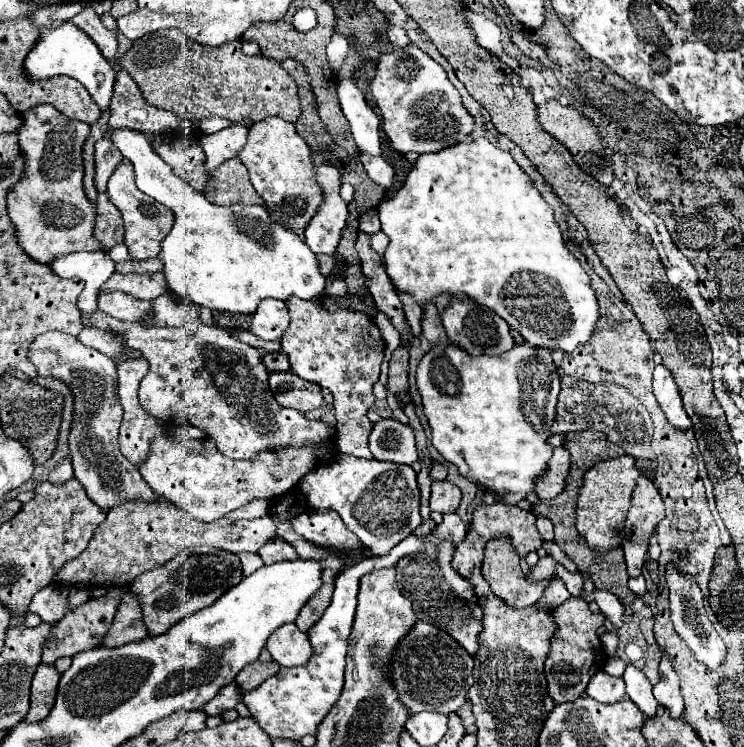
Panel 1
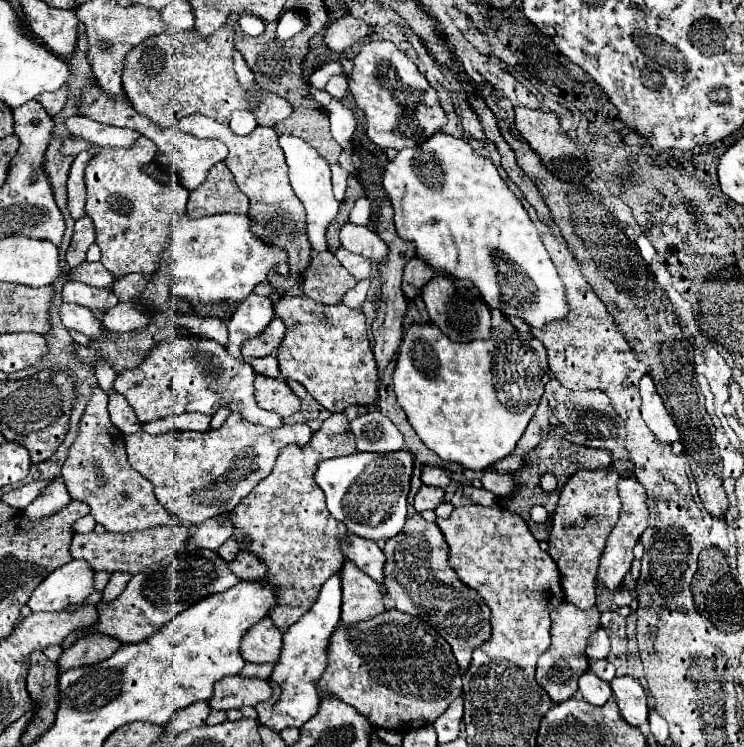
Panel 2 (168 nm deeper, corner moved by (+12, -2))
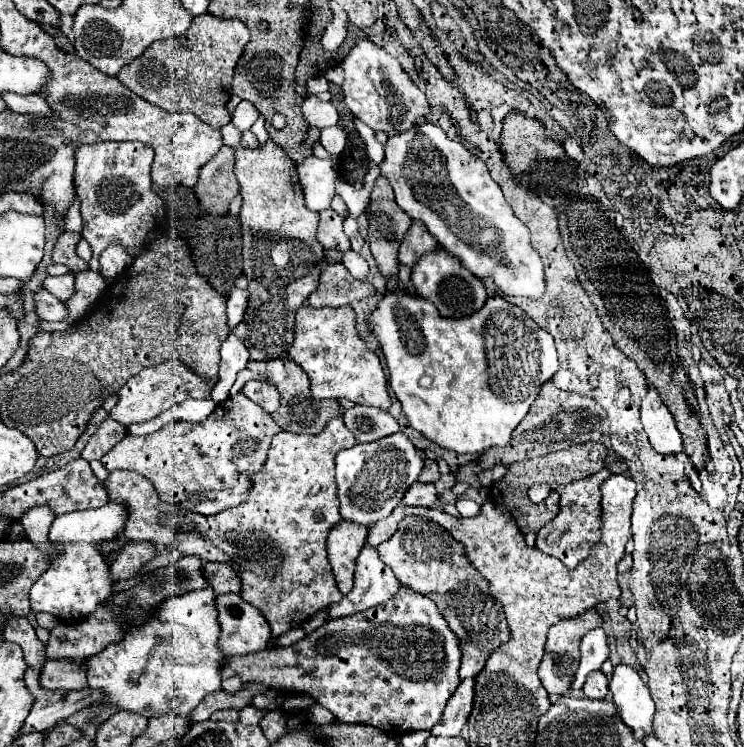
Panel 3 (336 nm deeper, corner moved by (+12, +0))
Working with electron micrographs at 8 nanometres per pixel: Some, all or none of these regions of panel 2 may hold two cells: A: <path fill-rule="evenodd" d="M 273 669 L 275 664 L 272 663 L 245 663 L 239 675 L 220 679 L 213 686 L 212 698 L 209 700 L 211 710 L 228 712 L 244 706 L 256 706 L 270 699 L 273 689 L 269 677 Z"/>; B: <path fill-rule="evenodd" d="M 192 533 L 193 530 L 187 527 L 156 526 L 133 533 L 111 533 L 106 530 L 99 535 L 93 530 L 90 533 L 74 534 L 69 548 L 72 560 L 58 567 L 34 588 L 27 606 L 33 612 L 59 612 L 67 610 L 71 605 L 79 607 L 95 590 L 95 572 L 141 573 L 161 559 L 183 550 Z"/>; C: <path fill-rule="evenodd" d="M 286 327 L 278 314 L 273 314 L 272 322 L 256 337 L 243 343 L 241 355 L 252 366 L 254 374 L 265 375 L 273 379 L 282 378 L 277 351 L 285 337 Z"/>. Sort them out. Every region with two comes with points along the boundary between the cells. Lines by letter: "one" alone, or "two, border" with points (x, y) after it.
A: two, border (239, 675), (256, 676), (268, 680)
B: two, border (72, 558), (83, 559), (94, 572)
C: two, border (276, 356), (267, 355), (246, 359)

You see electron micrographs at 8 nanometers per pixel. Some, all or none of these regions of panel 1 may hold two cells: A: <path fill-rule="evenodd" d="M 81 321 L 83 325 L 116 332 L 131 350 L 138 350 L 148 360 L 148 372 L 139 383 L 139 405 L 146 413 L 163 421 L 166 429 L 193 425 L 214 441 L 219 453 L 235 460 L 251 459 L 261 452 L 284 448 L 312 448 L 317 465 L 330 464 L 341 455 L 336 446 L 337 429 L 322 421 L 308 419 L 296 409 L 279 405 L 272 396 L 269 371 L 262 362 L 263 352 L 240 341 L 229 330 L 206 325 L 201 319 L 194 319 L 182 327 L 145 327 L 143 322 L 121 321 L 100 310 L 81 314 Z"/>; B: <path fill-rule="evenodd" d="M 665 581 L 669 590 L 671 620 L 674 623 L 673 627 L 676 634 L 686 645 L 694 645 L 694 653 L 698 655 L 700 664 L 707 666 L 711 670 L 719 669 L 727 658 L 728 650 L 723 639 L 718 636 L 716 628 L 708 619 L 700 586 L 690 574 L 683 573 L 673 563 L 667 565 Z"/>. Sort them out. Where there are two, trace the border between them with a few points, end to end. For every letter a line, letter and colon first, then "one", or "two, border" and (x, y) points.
A: one
B: one

